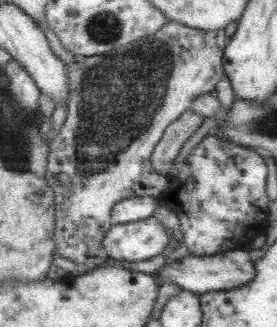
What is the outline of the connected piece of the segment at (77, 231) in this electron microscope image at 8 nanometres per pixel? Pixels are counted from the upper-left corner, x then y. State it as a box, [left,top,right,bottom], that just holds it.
[38,20,228,276]

